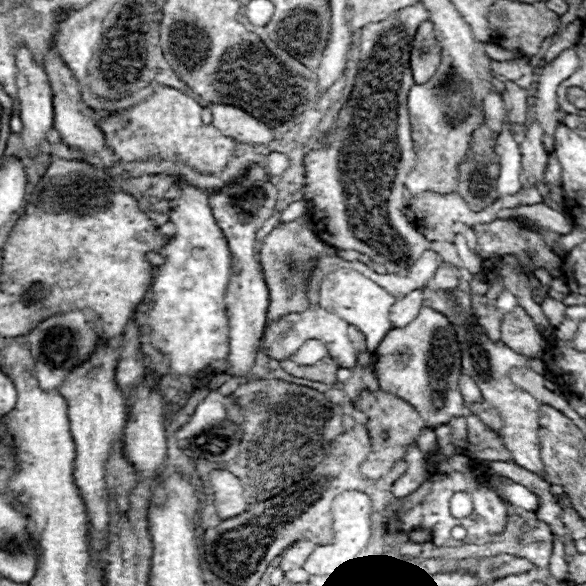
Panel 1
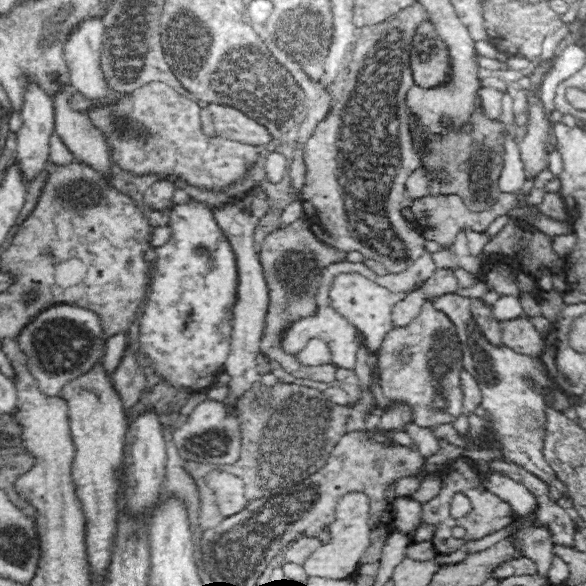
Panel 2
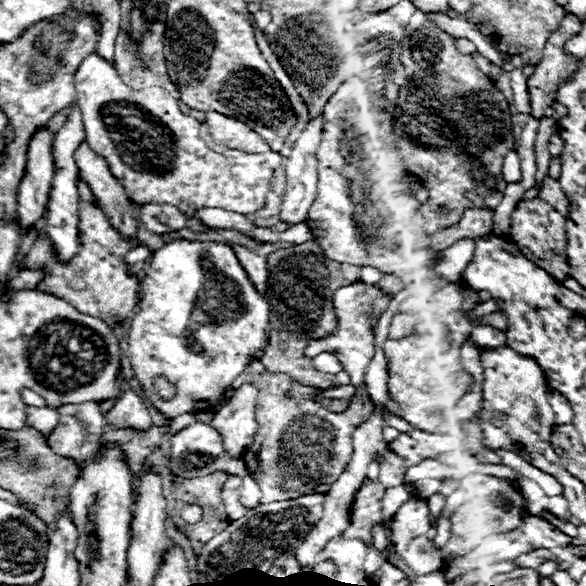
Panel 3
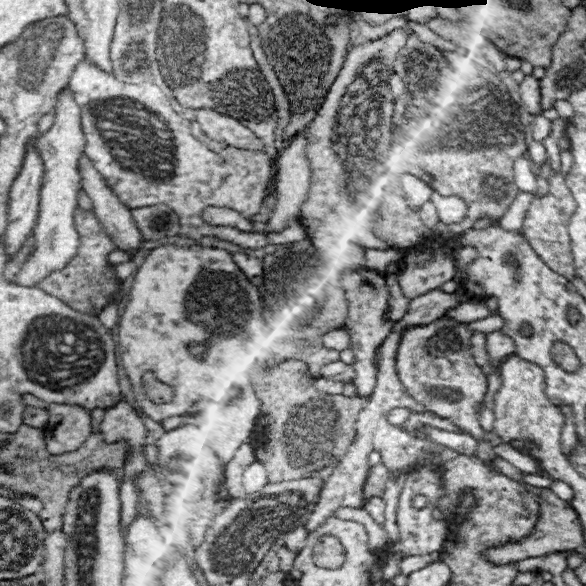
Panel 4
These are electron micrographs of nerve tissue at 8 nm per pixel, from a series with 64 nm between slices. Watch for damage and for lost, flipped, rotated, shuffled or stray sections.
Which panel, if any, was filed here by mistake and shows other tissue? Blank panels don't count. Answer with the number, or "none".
none

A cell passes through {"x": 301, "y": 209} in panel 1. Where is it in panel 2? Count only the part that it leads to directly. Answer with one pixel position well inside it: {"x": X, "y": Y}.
{"x": 293, "y": 212}

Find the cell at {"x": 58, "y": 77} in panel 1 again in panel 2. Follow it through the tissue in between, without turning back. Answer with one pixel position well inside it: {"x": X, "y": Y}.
{"x": 89, "y": 147}

